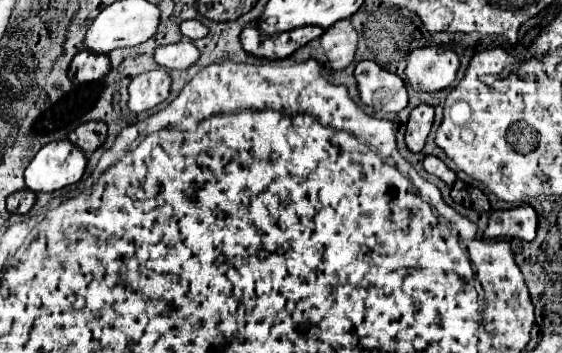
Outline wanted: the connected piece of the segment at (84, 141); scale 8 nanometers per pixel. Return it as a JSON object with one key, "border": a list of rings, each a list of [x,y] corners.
{"border":[[[86,122],[86,124],[78,126],[76,130],[72,130],[68,134],[68,140],[90,156],[96,148],[100,148],[104,144],[106,124],[104,122]]]}

